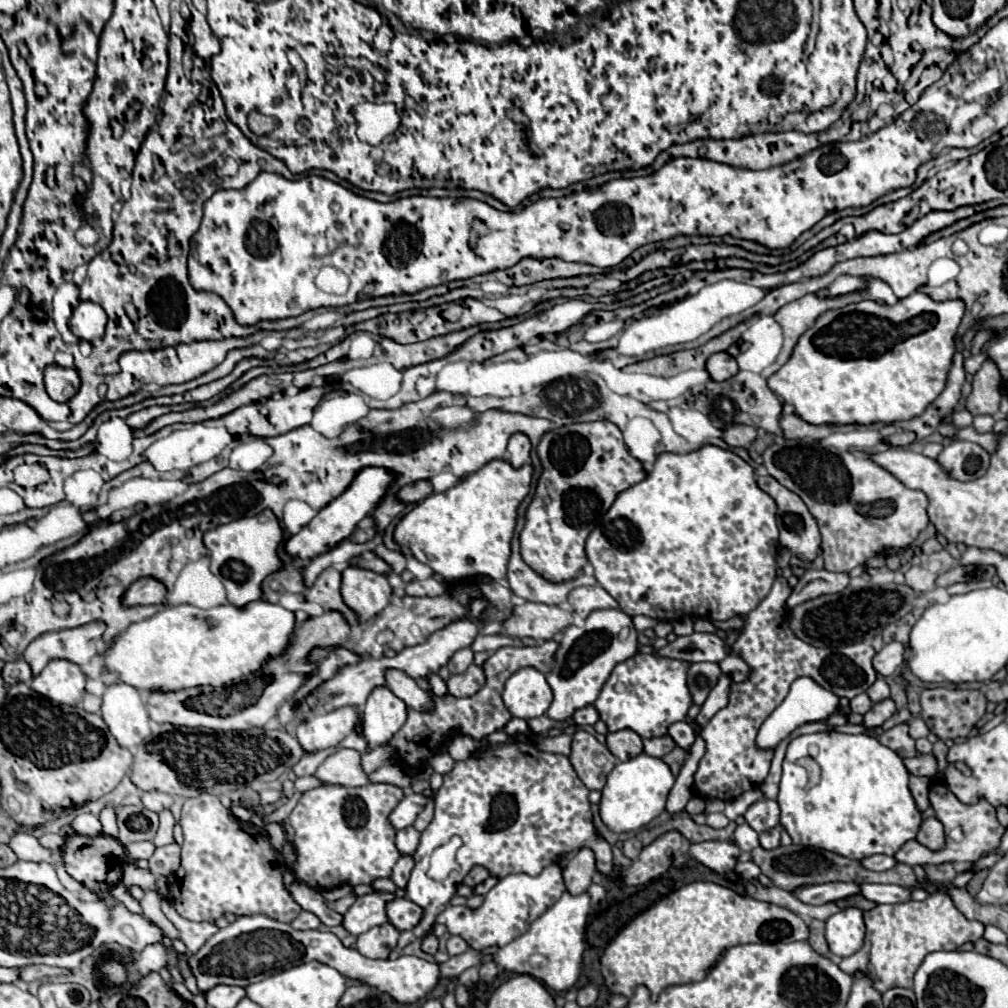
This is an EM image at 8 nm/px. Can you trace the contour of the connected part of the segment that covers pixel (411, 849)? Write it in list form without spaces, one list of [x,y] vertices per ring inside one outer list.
[[[409,827],[409,829],[401,829],[401,831],[397,831],[397,849],[399,849],[399,853],[401,855],[413,855],[415,853],[415,849],[417,849],[417,845],[419,845],[419,831],[415,831],[413,827]]]

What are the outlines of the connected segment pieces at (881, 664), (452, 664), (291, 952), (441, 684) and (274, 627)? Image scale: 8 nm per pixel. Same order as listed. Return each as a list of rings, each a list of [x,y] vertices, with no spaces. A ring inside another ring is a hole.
[[[889,643],[883,645],[883,649],[873,657],[873,669],[879,675],[893,675],[905,661],[903,655],[903,645],[901,643]]]
[[[459,649],[447,663],[449,673],[463,673],[473,663],[473,651],[471,649]]]
[[[267,915],[237,917],[233,923],[229,923],[227,927],[219,929],[213,937],[209,937],[209,941],[197,953],[187,955],[187,965],[193,977],[197,979],[197,987],[201,993],[207,993],[217,985],[247,987],[253,981],[261,981],[263,977],[273,975],[275,969],[279,973],[285,971],[287,967],[309,963],[309,961],[319,961],[329,967],[335,967],[345,977],[357,979],[363,985],[389,993],[399,1003],[419,1001],[439,983],[437,963],[429,963],[419,957],[375,961],[363,957],[357,949],[347,949],[339,941],[339,937],[329,931],[317,931],[317,929],[299,931],[293,929],[289,923],[281,923]]]
[[[431,673],[431,675],[427,675],[427,681],[429,681],[429,685],[431,685],[431,689],[433,689],[433,693],[435,693],[435,695],[439,695],[439,697],[447,695],[445,681],[443,681],[443,679],[441,679],[437,673]]]
[[[263,599],[251,601],[245,607],[219,605],[211,609],[199,609],[193,605],[175,605],[175,607],[169,605],[163,611],[155,613],[153,617],[129,625],[129,629],[125,629],[125,633],[117,637],[115,645],[105,655],[105,667],[109,671],[117,671],[121,683],[133,685],[141,691],[187,689],[197,685],[221,687],[249,673],[255,673],[269,659],[283,655],[289,647],[293,631],[295,631],[295,613]]]

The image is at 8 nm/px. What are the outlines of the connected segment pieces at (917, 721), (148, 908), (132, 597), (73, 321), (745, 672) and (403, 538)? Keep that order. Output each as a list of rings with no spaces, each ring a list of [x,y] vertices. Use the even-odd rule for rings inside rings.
[[[915,717],[913,721],[909,721],[909,735],[913,739],[919,739],[919,737],[927,737],[929,735],[929,727],[925,725],[925,721],[921,717]]]
[[[147,891],[147,893],[145,893],[145,897],[143,897],[143,901],[141,901],[141,907],[143,907],[145,915],[163,929],[163,933],[167,933],[171,939],[179,937],[179,931],[177,931],[177,929],[173,927],[173,923],[161,913],[161,897],[159,897],[155,891]]]
[[[151,577],[145,579],[137,579],[135,583],[131,583],[123,597],[121,597],[121,605],[125,607],[137,607],[137,605],[153,605],[153,603],[165,603],[165,589],[161,589],[159,581],[153,581]]]
[[[81,301],[69,319],[69,327],[75,337],[85,341],[95,341],[105,335],[107,313],[93,301]]]
[[[727,655],[719,663],[719,669],[723,675],[729,675],[731,681],[735,681],[735,683],[741,683],[741,681],[745,681],[745,677],[749,677],[749,667],[745,665],[745,661],[741,661],[741,657]]]
[[[497,459],[489,465],[481,467],[477,473],[471,473],[463,481],[459,481],[455,487],[433,493],[425,497],[421,503],[417,503],[397,525],[393,539],[399,545],[409,547],[413,557],[433,569],[435,575],[441,575],[445,583],[453,583],[457,579],[475,577],[475,575],[487,575],[495,581],[503,581],[507,575],[507,561],[511,555],[511,537],[515,529],[515,517],[517,507],[523,501],[523,497],[531,489],[533,479],[533,467],[523,465],[521,469],[513,469],[507,461]]]

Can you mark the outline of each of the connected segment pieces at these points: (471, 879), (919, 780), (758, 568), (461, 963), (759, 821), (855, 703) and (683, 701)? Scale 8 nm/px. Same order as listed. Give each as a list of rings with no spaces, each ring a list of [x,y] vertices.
[[[473,867],[469,873],[467,873],[467,877],[465,877],[465,885],[469,885],[469,887],[475,887],[475,885],[479,885],[481,881],[485,881],[489,877],[489,871],[485,869],[485,867]]]
[[[911,777],[909,779],[909,791],[921,813],[929,807],[929,783],[931,783],[931,779],[927,779],[927,777]]]
[[[705,445],[705,447],[685,453],[685,455],[661,453],[661,455],[657,455],[653,471],[641,483],[637,483],[617,495],[615,503],[611,505],[611,511],[607,511],[605,517],[601,519],[601,523],[589,533],[585,553],[587,553],[589,563],[595,569],[597,583],[619,603],[621,611],[627,613],[629,617],[647,615],[653,619],[659,617],[661,621],[679,621],[681,617],[701,617],[701,619],[709,619],[709,621],[717,621],[717,619],[725,621],[735,615],[743,617],[749,611],[753,611],[767,597],[767,593],[777,577],[775,557],[779,553],[779,531],[777,531],[777,523],[775,523],[775,511],[777,511],[775,501],[765,491],[757,489],[757,483],[753,481],[751,465],[747,465],[735,453],[725,451],[721,447],[713,447],[713,445]]]
[[[469,949],[467,953],[463,955],[457,955],[457,957],[449,957],[449,961],[445,963],[439,963],[439,973],[441,973],[441,979],[453,979],[453,977],[459,977],[465,969],[473,967],[479,963],[479,953],[473,953],[473,949]]]
[[[761,799],[755,801],[743,817],[757,833],[763,833],[765,829],[779,825],[779,805],[771,799]]]
[[[861,693],[861,695],[857,695],[857,697],[853,697],[851,701],[849,701],[849,707],[851,707],[851,711],[853,713],[859,713],[859,715],[863,715],[863,713],[867,713],[869,709],[871,709],[871,699],[867,697],[867,693]]]
[[[637,653],[615,665],[593,705],[609,731],[633,729],[643,739],[665,735],[671,723],[687,719],[687,711],[693,705],[687,689],[687,667],[685,661]]]

